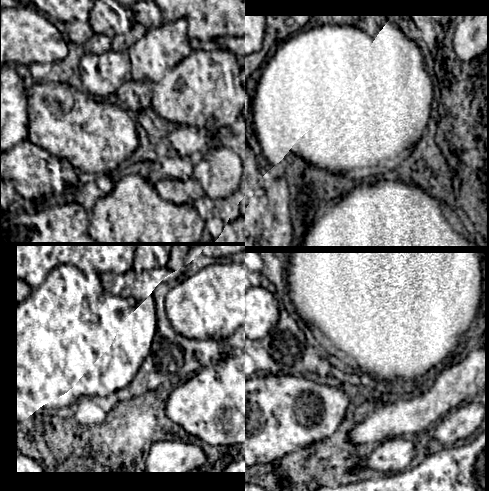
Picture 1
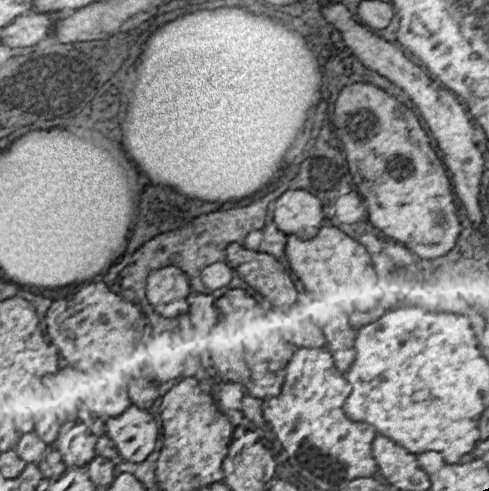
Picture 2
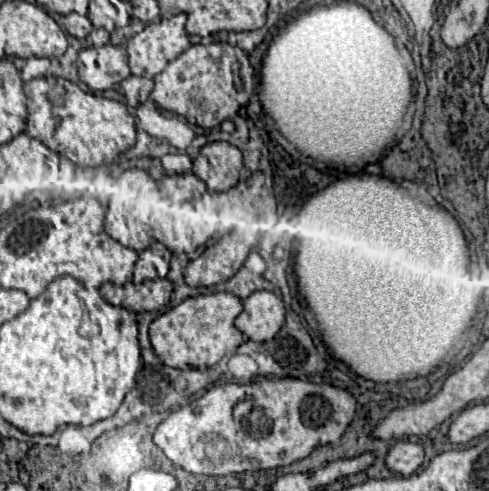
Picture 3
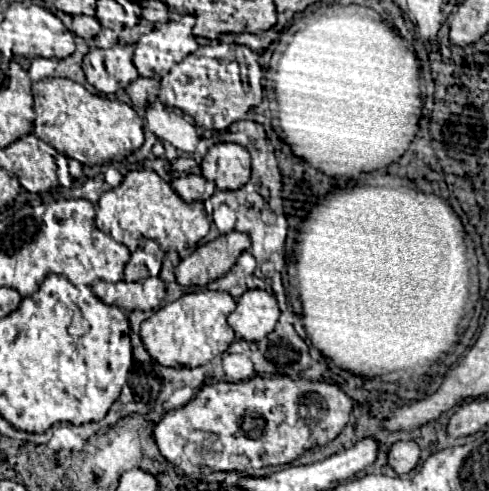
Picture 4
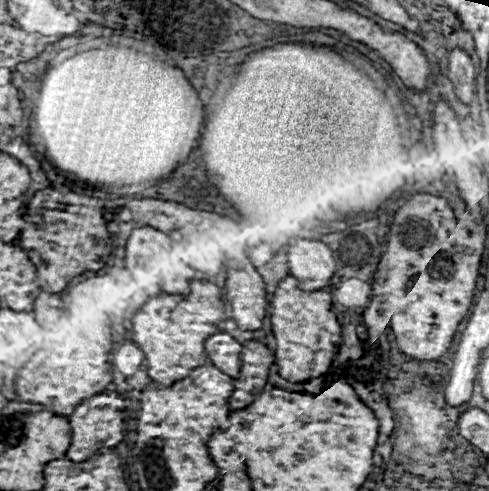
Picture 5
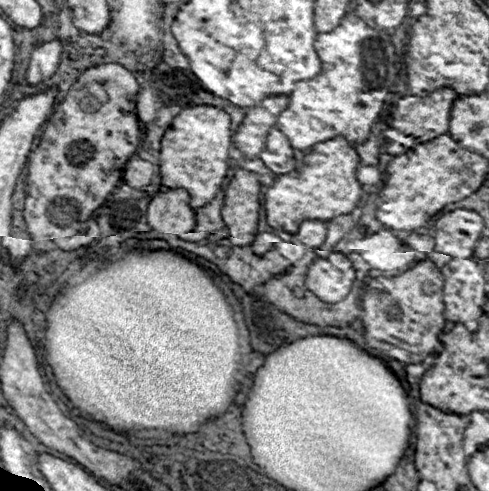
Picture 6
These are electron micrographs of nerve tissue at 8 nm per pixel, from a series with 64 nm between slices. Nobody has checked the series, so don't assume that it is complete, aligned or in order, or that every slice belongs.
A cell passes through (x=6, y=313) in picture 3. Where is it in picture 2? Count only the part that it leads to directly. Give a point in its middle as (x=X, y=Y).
(x=403, y=470)

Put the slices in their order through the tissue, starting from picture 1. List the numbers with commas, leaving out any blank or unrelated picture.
1, 3, 4, 6, 2, 5

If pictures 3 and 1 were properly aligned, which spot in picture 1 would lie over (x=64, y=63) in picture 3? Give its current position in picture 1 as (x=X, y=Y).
(x=65, y=69)

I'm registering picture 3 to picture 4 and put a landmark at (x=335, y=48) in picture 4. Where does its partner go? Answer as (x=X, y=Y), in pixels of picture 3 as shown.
(x=327, y=47)

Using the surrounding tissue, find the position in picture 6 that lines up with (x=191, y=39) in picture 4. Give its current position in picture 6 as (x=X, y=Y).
(x=455, y=319)

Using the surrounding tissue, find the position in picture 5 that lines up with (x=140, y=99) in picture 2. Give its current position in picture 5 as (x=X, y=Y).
(x=244, y=85)

